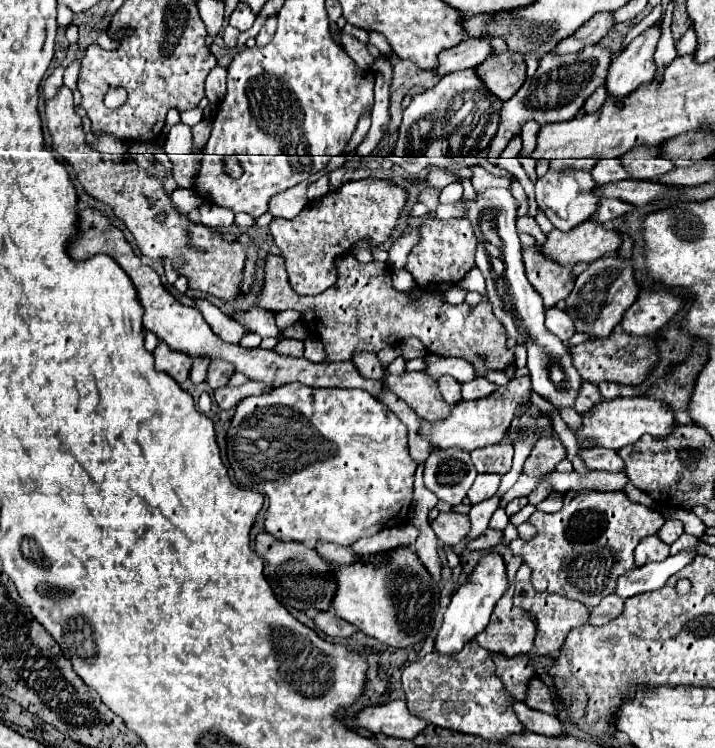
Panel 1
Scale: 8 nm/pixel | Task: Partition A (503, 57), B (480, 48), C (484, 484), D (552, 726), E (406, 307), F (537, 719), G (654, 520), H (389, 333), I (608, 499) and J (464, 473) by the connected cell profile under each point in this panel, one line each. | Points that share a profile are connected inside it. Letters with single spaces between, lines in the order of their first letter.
A
B
C
D F
E H
G I
J

